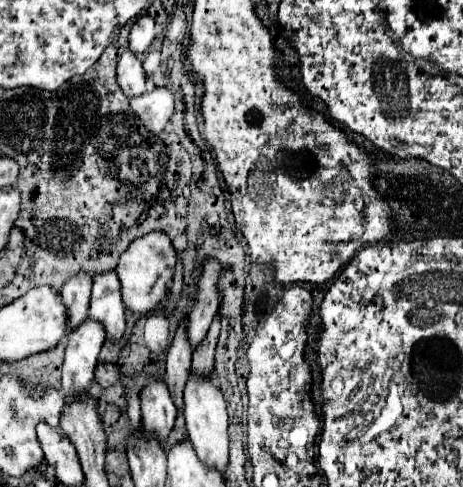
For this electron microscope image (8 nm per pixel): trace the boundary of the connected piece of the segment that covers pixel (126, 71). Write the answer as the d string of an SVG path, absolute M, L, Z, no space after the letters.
M129 50L119 58L117 82L127 98L145 94L145 72L141 68L141 60Z

